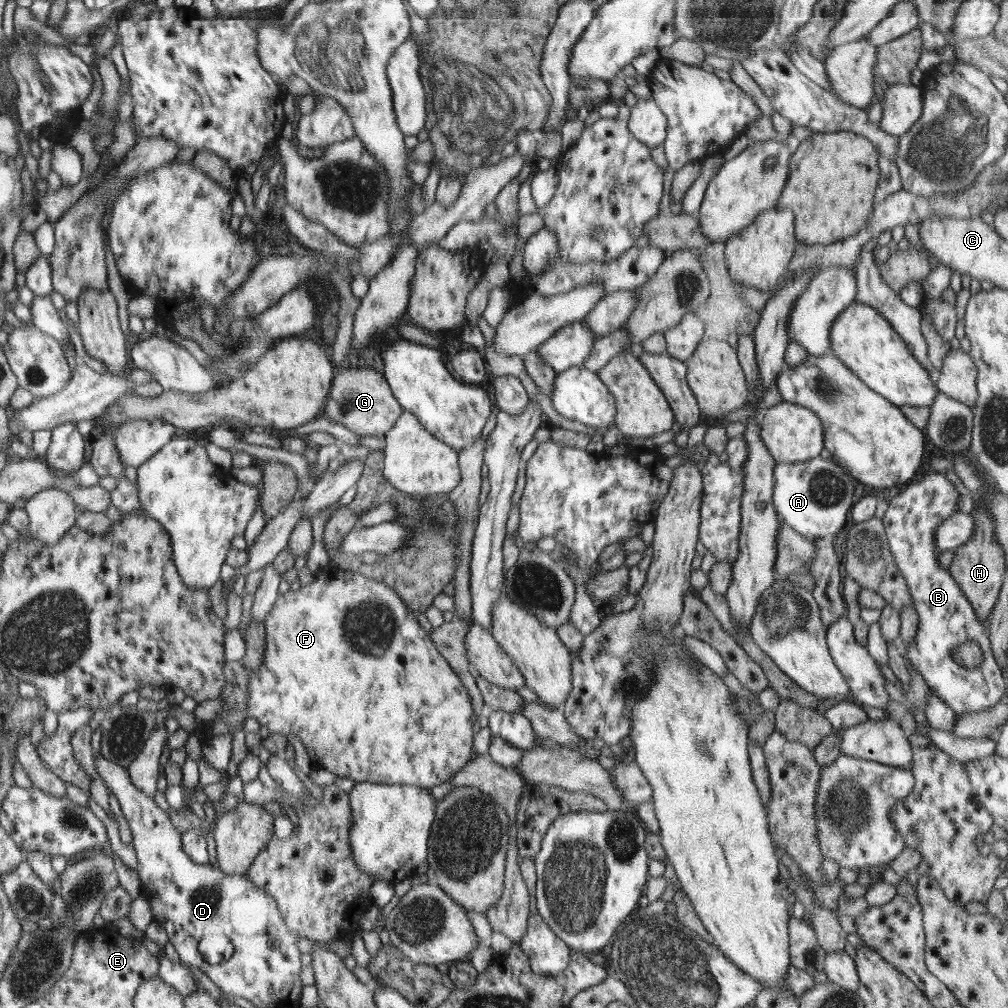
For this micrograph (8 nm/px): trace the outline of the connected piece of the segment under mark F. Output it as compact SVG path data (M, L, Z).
M342 563L324 567L312 581L307 584L302 583L299 590L292 592L292 589L289 589L288 592L279 594L263 622L267 638L264 661L258 669L250 670L246 714L248 717L256 718L259 724L266 726L271 733L278 732L288 738L298 738L314 767L328 770L340 779L350 778L356 783L372 781L432 788L450 780L468 762L472 736L474 736L472 726L476 722L476 716L466 686L450 668L446 659L436 650L428 634L420 628L416 616L410 612L411 608L406 608L396 594L387 583L372 579L367 574L352 572Z

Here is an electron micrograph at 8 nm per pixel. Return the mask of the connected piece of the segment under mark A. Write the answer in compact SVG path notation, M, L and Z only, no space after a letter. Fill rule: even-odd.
M812 458L806 462L775 466L774 506L779 518L804 538L832 539L846 523L854 496L854 478L832 459Z

